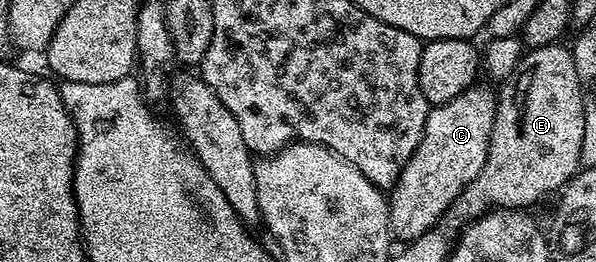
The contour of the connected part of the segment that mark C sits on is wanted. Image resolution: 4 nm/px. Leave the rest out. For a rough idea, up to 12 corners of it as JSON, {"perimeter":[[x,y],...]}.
{"perimeter":[[497,94],[428,109],[389,191],[406,244],[439,225],[489,156]]}

